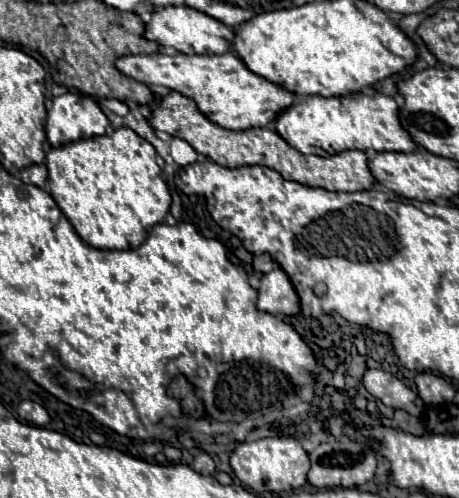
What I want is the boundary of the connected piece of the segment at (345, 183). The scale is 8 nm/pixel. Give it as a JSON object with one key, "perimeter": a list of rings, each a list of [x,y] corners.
{"perimeter":[[[169,92],[165,98],[157,102],[151,116],[147,118],[155,130],[167,132],[169,136],[187,140],[197,154],[211,158],[213,162],[239,168],[239,166],[253,166],[261,164],[271,170],[277,170],[285,180],[295,180],[303,186],[311,188],[325,188],[333,192],[357,192],[367,190],[375,180],[367,168],[367,156],[361,150],[343,150],[333,156],[315,156],[315,154],[301,154],[291,148],[275,130],[271,128],[249,128],[249,130],[227,130],[213,122],[209,122],[193,104],[193,100],[181,96],[179,92]]]}

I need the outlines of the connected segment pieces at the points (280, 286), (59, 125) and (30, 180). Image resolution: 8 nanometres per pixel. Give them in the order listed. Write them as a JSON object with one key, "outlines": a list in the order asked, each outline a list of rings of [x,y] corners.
{"outlines":[[[[275,268],[261,278],[261,288],[257,308],[275,316],[293,316],[299,312],[299,296],[289,280],[289,276],[281,270]]],[[[67,92],[53,98],[53,104],[47,112],[45,132],[49,144],[53,148],[59,148],[69,142],[101,136],[105,134],[107,126],[107,116],[93,100]]],[[[35,164],[35,166],[29,166],[21,172],[23,176],[23,182],[27,184],[35,184],[39,188],[45,188],[45,182],[47,182],[47,166],[45,164]]]]}

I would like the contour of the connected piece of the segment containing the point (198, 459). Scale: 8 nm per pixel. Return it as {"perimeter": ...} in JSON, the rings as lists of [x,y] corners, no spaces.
{"perimeter":[[[201,452],[199,456],[195,456],[193,470],[199,472],[199,474],[213,474],[215,472],[215,462],[207,452]]]}

